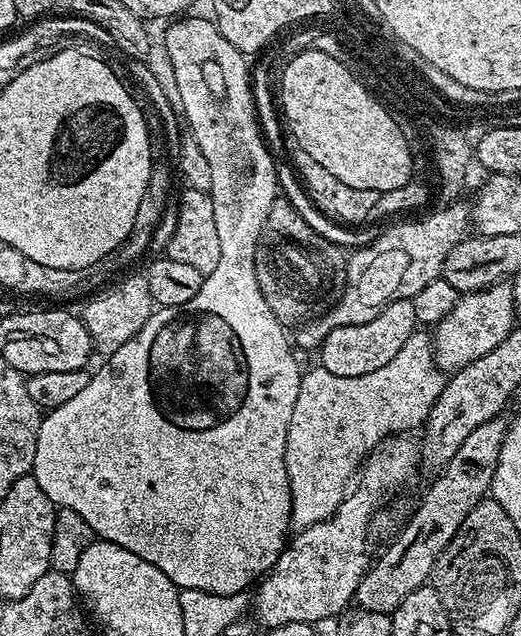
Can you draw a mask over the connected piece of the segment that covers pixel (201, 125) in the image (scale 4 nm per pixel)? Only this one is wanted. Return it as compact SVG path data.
M183 17L178 21L172 22L171 27L167 31L167 55L171 58L171 67L175 70L175 85L179 89L179 97L183 101L183 113L187 117L188 123L191 125L193 138L199 144L201 151L203 151L205 158L209 161L210 172L213 173L212 187L210 195L213 201L213 212L216 214L218 239L221 241L221 261L217 261L217 269L213 269L213 273L209 273L203 280L201 289L197 289L197 297L193 297L193 301L185 301L185 305L177 305L176 307L159 307L151 312L149 321L145 321L145 325L141 329L141 333L137 333L137 337L133 337L129 341L125 341L125 345L121 345L121 349L117 349L114 353L106 356L103 368L100 369L96 375L92 374L88 378L85 389L81 389L81 393L77 393L77 397L72 397L70 401L65 401L65 405L60 407L52 407L43 415L41 421L41 429L37 433L37 453L33 457L33 465L31 466L31 474L35 476L37 485L41 485L41 489L45 489L45 497L49 497L49 501L55 503L56 508L64 507L65 509L73 509L73 513L81 513L81 517L85 517L85 521L89 521L89 525L95 530L96 536L104 543L116 543L121 545L121 549L129 549L129 553L137 553L137 557L141 557L145 561L149 561L153 565L157 565L157 569L161 569L161 573L165 573L165 577L169 577L169 581L173 581L175 586L188 591L189 589L197 589L205 593L217 593L218 595L241 595L248 589L247 586L258 584L270 572L272 565L277 561L277 557L281 557L281 553L287 547L289 542L289 534L292 530L291 526L291 486L289 485L289 477L287 476L287 462L285 461L285 453L287 452L287 434L289 433L289 421L293 417L293 405L297 405L297 393L299 386L303 380L301 374L301 366L295 360L296 352L293 350L292 340L289 335L286 335L284 324L280 323L278 317L273 313L273 309L269 309L269 305L265 305L265 297L261 293L261 285L257 285L257 273L255 272L255 250L259 244L259 234L263 228L264 221L269 217L271 206L277 198L277 182L276 182L276 160L271 160L271 155L267 152L267 147L263 144L263 135L259 132L259 119L255 116L255 103L251 100L251 91L253 92L253 75L252 72L247 72L248 60L240 53L240 51L233 45L229 45L229 41L225 41L225 37L220 33L218 26L210 18L207 19L187 19L191 17Z

